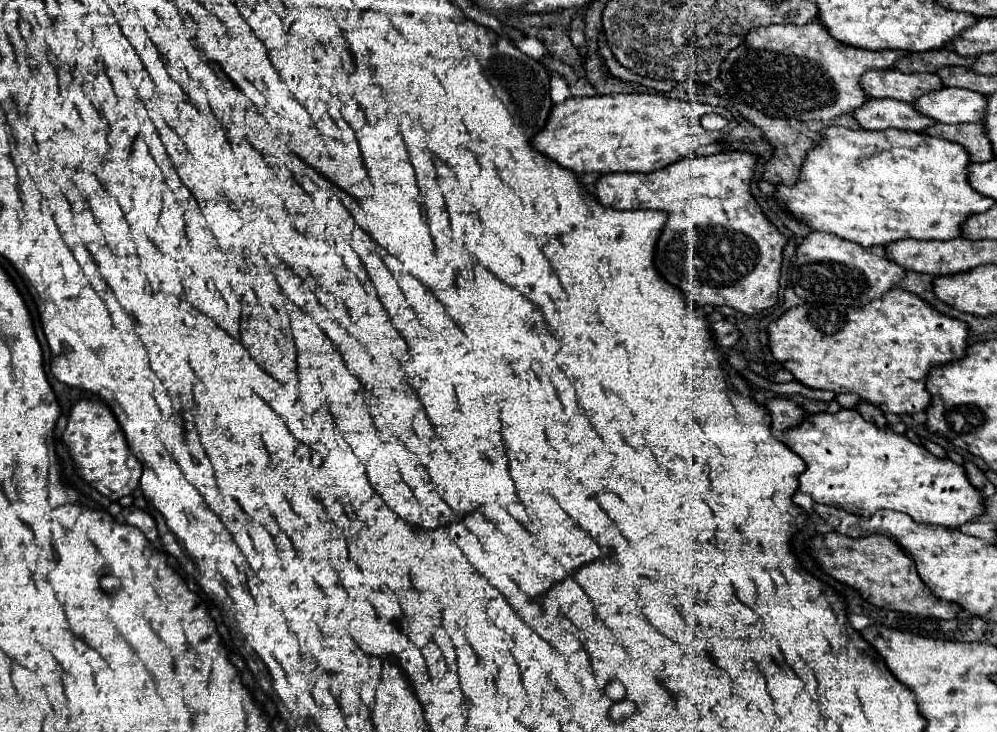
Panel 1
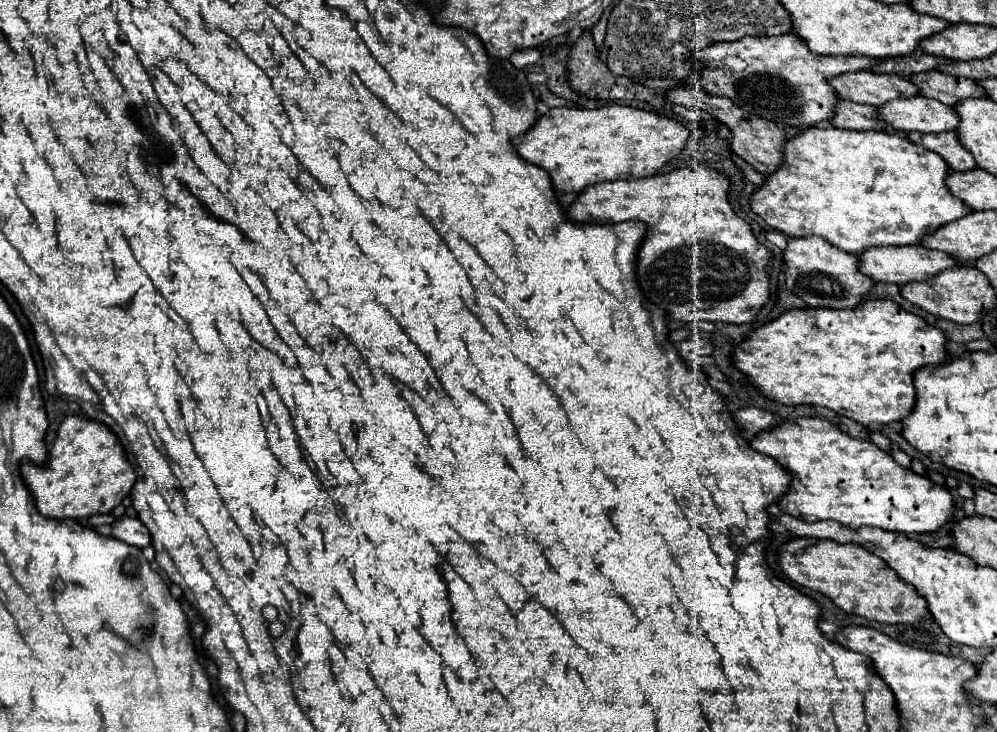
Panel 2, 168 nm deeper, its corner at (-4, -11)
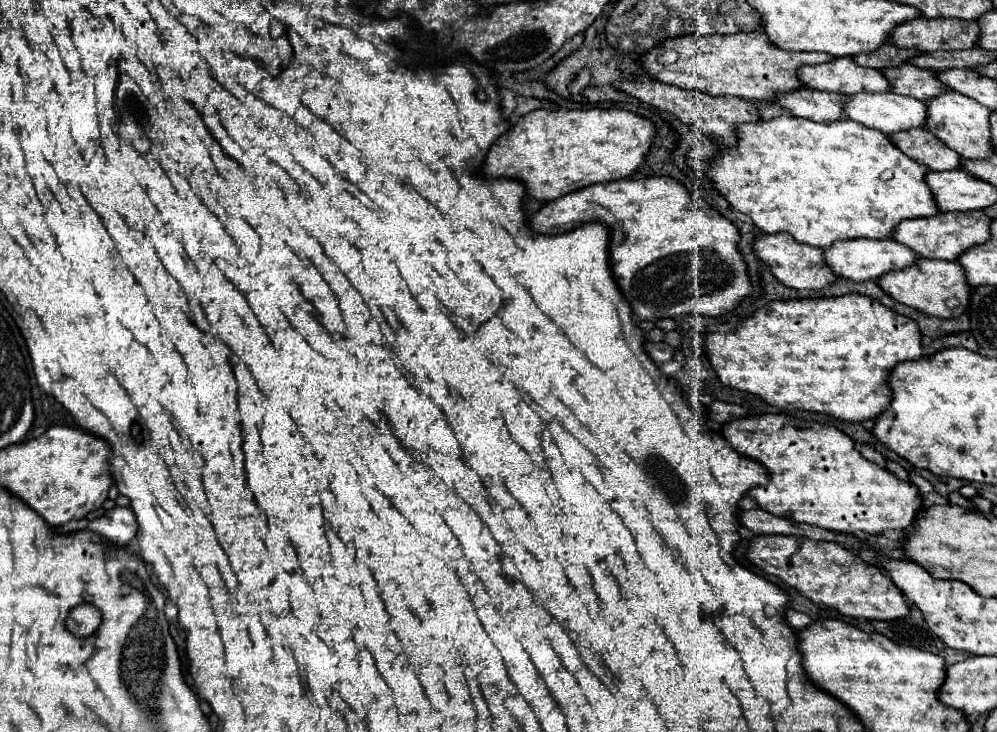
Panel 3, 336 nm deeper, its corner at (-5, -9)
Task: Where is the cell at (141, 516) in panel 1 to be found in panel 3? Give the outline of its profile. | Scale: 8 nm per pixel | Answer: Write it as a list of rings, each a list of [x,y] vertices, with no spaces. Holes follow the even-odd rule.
[[[112,507],[102,517],[90,521],[88,529],[112,539],[112,543],[124,545],[132,535],[136,535],[134,511],[130,511],[130,507]]]

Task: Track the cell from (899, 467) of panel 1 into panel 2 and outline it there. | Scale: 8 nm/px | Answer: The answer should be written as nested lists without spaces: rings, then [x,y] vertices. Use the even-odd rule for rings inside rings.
[[[799,417],[793,421],[781,421],[775,429],[757,435],[751,441],[751,447],[759,453],[773,457],[793,475],[791,489],[779,499],[779,507],[783,509],[783,513],[803,517],[803,521],[833,519],[851,529],[867,525],[901,533],[933,533],[953,519],[955,499],[945,485],[935,483],[927,475],[917,475],[913,469],[901,467],[889,453],[881,451],[875,443],[865,439],[853,439],[827,419]]]

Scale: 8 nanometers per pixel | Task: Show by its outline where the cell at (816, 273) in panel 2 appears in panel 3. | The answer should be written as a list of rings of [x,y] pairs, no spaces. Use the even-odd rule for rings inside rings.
[[[774,233],[774,235],[760,235],[754,239],[752,243],[752,253],[764,261],[772,275],[786,287],[792,289],[814,289],[820,291],[828,285],[832,285],[836,281],[836,275],[832,275],[832,271],[828,271],[828,265],[824,263],[822,251],[816,247],[808,247],[804,243],[796,243],[790,235],[784,233]]]

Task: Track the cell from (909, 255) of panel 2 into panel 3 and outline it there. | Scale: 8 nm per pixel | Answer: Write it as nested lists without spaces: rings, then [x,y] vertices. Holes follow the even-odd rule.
[[[848,239],[848,241],[836,241],[828,249],[824,249],[824,261],[830,267],[832,273],[838,277],[850,279],[850,281],[870,281],[878,275],[884,275],[894,269],[904,269],[906,265],[912,265],[916,259],[914,251],[906,249],[904,245],[892,241],[892,239]]]

